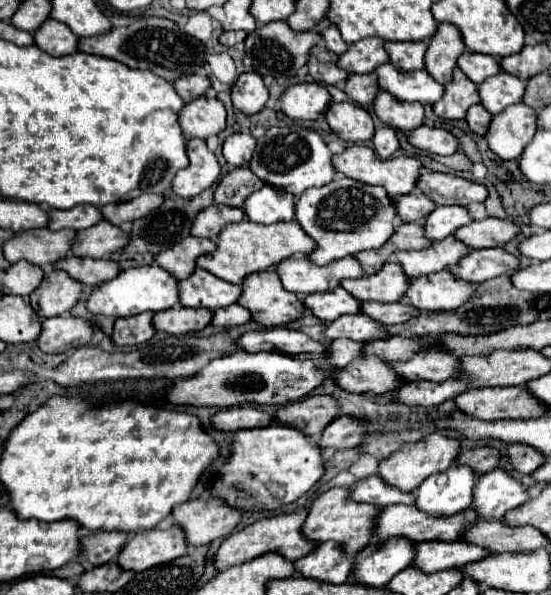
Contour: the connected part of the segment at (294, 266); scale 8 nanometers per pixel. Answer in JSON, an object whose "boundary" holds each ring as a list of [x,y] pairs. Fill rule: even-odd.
{"boundary":[[[292,257],[278,263],[274,271],[278,271],[278,277],[286,291],[302,297],[316,291],[332,291],[340,285],[342,279],[362,277],[362,269],[352,257],[336,259],[324,267],[310,263],[306,257]]]}

